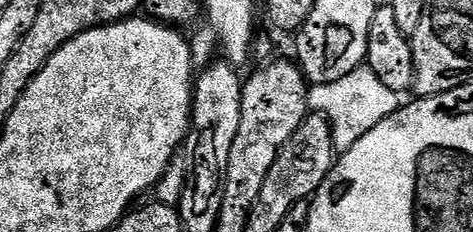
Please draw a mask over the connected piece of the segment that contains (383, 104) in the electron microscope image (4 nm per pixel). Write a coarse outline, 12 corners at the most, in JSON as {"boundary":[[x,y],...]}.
{"boundary":[[366,65],[316,83],[307,105],[353,149],[401,106]]}

